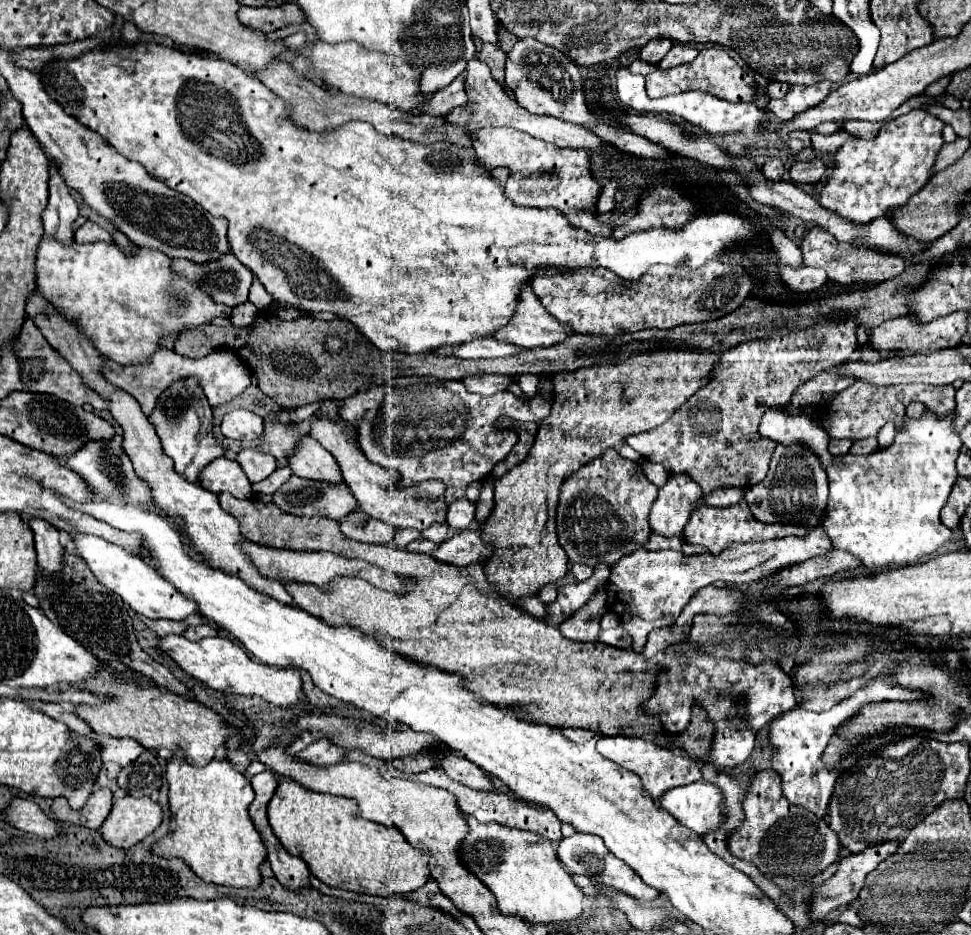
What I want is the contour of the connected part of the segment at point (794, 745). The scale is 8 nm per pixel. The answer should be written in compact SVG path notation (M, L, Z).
M875 681L865 689L859 689L853 697L841 701L839 705L835 705L831 711L825 713L811 713L805 711L801 707L795 707L791 711L787 711L783 717L777 717L775 721L771 721L771 745L775 747L773 753L773 771L779 773L781 777L781 789L783 795L787 797L789 803L805 807L807 811L815 813L817 817L825 817L827 815L827 807L829 801L833 797L833 787L835 787L835 779L831 779L831 771L823 767L823 751L827 747L827 743L831 741L833 731L847 721L849 717L853 717L855 713L861 711L863 705L867 703L877 703L877 701L915 701L915 699L923 699L927 697L921 691L911 691L911 689L903 689L901 685L891 685L885 681Z

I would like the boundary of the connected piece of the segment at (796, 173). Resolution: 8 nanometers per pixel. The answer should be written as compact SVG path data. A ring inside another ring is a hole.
M813 159L807 163L793 163L793 167L789 169L789 181L795 185L809 185L809 183L817 183L821 181L825 175L825 163L821 159Z

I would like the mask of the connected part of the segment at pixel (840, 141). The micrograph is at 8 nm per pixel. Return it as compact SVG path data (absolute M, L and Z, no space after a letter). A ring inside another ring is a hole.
M828 122L818 125L813 135L811 135L813 149L819 151L819 153L823 153L823 155L831 155L831 153L835 153L835 151L837 151L837 149L839 149L839 147L841 147L847 140L854 138L846 131L839 129L832 134L828 134L828 130L825 131L825 127L828 127Z

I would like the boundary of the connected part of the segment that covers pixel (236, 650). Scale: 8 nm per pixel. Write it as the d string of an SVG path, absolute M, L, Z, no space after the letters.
M169 635L159 639L159 649L163 649L185 673L193 675L215 691L233 695L257 695L279 707L291 707L299 701L301 675L297 669L277 669L255 661L227 637L207 637L193 643L183 635Z

